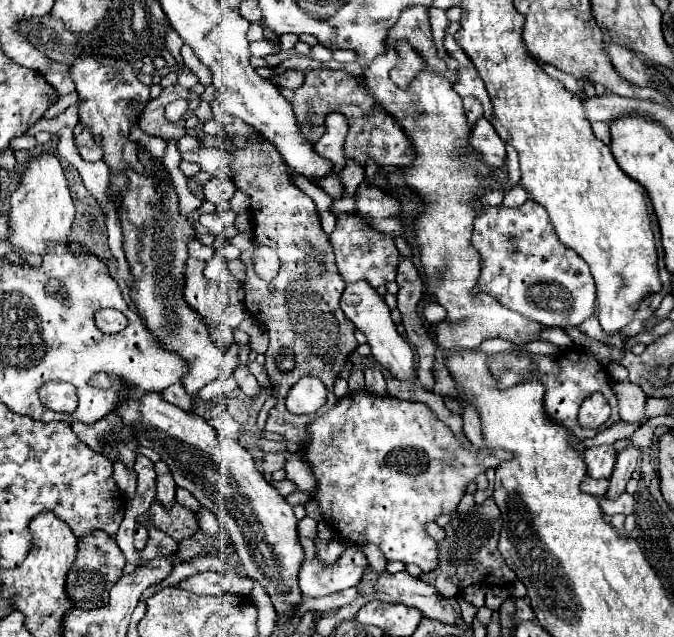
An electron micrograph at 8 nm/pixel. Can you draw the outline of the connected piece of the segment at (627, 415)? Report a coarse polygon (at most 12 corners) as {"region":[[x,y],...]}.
{"region":[[629,379],[615,387],[629,387],[619,399],[619,417],[629,423],[643,419],[645,393]]}

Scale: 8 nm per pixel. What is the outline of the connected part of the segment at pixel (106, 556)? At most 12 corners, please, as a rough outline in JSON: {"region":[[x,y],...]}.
{"region":[[107,533],[79,541],[67,593],[99,609],[123,577],[125,555]]}

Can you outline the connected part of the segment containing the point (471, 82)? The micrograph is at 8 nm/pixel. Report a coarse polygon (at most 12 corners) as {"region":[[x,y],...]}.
{"region":[[445,35],[449,57],[459,63],[459,81],[453,89],[461,97],[477,97],[485,119],[493,119],[493,105],[479,71],[455,43]]}

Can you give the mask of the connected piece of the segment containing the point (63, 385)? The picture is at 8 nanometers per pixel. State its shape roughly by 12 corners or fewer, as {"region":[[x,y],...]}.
{"region":[[50,381],[39,389],[45,407],[73,412],[75,387]]}

